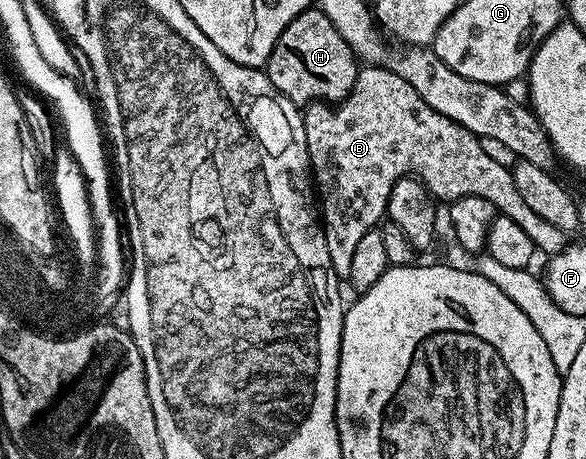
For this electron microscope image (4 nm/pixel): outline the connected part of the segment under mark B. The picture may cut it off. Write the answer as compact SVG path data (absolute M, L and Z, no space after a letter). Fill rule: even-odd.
M363 64L347 97L335 105L312 101L301 110L301 114L312 178L314 177L315 183L318 184L318 193L322 196L320 224L326 234L328 259L332 259L334 273L339 279L349 278L352 255L356 252L360 239L363 235L368 235L368 231L386 217L388 195L392 195L392 187L401 177L418 178L431 197L439 202L443 201L442 203L468 195L480 195L480 199L488 199L495 211L512 219L512 223L517 223L528 234L528 239L532 239L539 254L559 253L568 244L567 234L552 227L548 219L540 219L540 215L536 215L536 211L532 211L532 207L524 203L520 191L516 191L513 172L496 163L483 150L476 134L460 127L460 123L440 115L440 111L432 111L432 107L428 107L428 103L424 103L424 99L416 95L416 87L400 79L400 75L396 75L391 69L384 69L381 65Z

